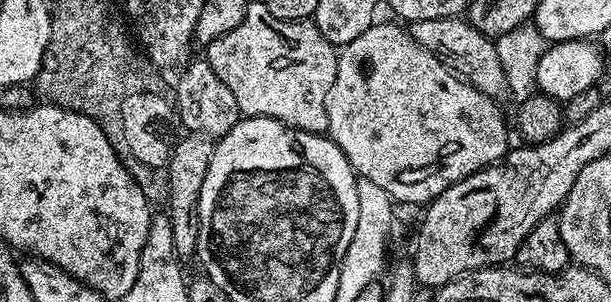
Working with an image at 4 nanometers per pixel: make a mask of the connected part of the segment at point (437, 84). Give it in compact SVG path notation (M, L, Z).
M371 23L368 31L364 31L364 35L359 35L356 39L352 39L352 43L341 46L338 54L338 66L336 67L336 83L332 83L332 91L326 100L328 136L340 147L340 151L344 151L348 163L354 168L358 177L376 183L376 187L384 187L384 191L388 191L388 195L393 197L395 202L407 201L410 205L422 207L436 200L446 188L452 187L457 181L472 175L474 172L480 172L486 166L501 162L507 156L506 121L502 118L501 111L498 110L499 102L495 98L481 93L475 85L469 85L468 82L463 81L461 77L447 69L437 57L424 51L420 47L420 43L416 43L401 24L398 25Z

